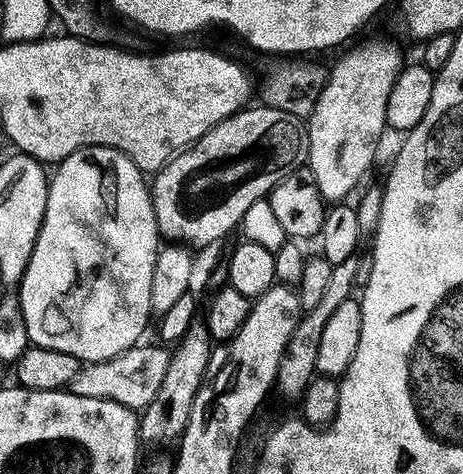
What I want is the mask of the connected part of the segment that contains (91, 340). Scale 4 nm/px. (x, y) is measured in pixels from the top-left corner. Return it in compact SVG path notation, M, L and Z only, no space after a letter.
M84 148L81 152L76 152L55 169L51 180L56 183L56 192L96 192L96 200L76 200L76 204L72 204L72 200L68 200L68 204L60 204L60 208L52 208L52 216L45 216L34 246L33 257L30 258L30 264L18 287L26 330L29 331L31 343L37 348L58 350L58 354L70 354L85 365L101 364L107 360L118 358L123 352L129 352L131 348L137 347L143 341L140 339L143 338L144 331L148 328L148 319L153 319L154 316L150 290L154 286L154 266L160 257L162 237L154 214L152 193L144 196L144 191L150 188L150 184L145 173L141 172L138 166L134 166L134 162L130 162L126 158L126 154L113 148Z

